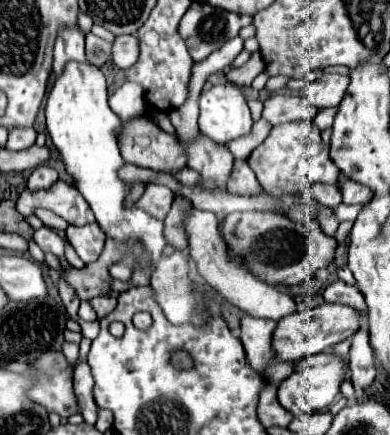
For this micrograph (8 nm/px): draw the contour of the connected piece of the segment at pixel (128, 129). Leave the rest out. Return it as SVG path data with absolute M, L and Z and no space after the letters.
M139 116L139 118L123 124L121 154L129 164L135 164L135 166L141 166L141 168L151 168L155 172L177 174L179 170L183 170L187 166L187 152L185 152L183 144L175 136L163 132L147 116Z

